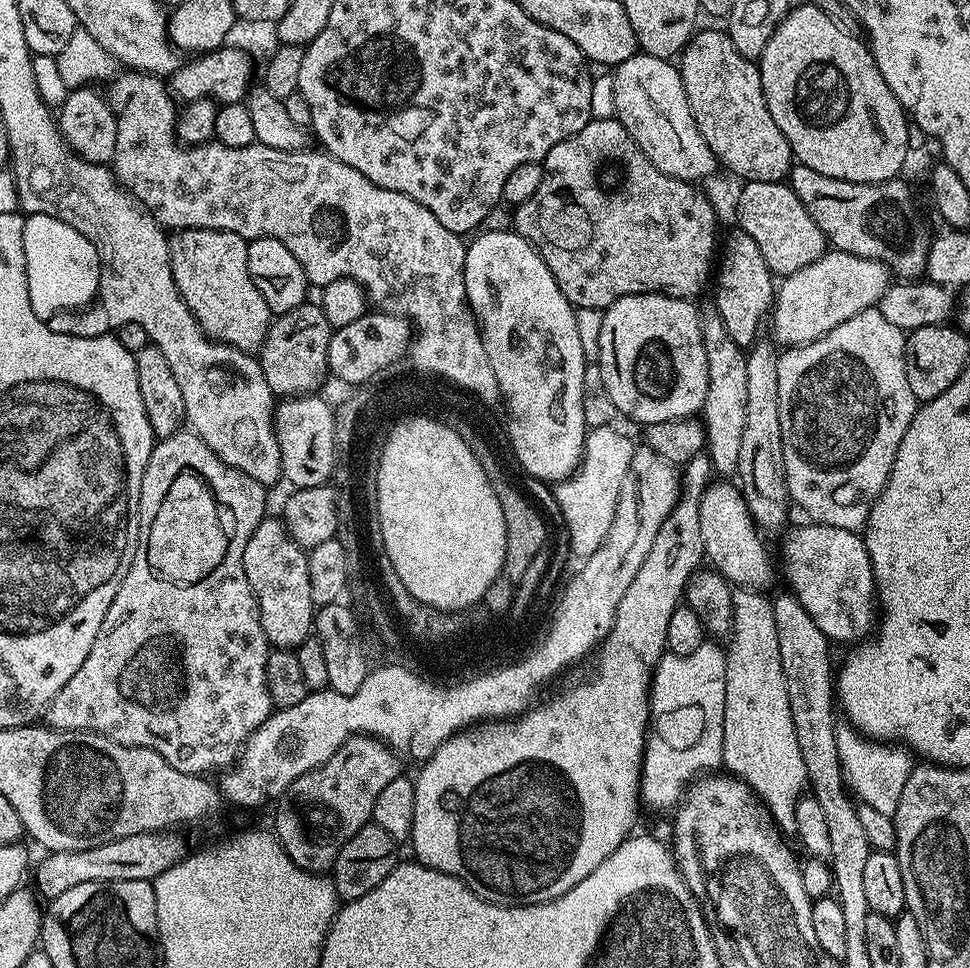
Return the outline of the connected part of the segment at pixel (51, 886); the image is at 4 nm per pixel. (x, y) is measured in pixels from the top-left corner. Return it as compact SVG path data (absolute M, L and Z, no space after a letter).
M176 830L163 832L143 832L130 834L126 838L118 838L106 842L102 846L94 846L90 850L62 850L61 852L48 852L45 860L36 868L36 884L40 887L39 895L51 898L58 894L66 894L73 886L82 886L82 882L110 882L111 880L150 880L155 881L170 866L184 859L186 849L181 833Z

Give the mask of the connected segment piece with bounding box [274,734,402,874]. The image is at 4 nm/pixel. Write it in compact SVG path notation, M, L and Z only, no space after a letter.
M361 734L342 742L322 766L299 776L275 805L274 835L286 854L290 854L294 866L307 872L327 873L342 846L373 819L378 794L402 776L400 760L383 740Z

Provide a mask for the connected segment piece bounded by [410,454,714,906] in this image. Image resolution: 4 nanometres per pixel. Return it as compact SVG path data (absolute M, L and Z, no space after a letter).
M701 454L690 458L690 462L683 465L680 476L680 497L676 499L676 505L670 510L666 522L662 522L662 530L658 530L658 538L654 538L654 546L650 546L650 554L646 554L646 562L638 566L638 574L634 574L634 582L630 582L626 594L622 594L622 602L618 602L618 614L614 614L614 626L598 650L600 658L596 662L596 669L592 672L592 680L580 681L560 698L544 706L537 705L505 724L486 724L481 728L457 733L451 739L444 740L430 759L419 765L420 773L414 776L414 816L410 835L410 843L412 842L412 848L416 851L415 859L419 863L442 874L450 874L458 878L467 888L474 890L474 894L478 894L483 900L489 900L492 904L509 906L545 904L548 900L566 894L566 890L578 886L578 882L582 882L586 874L598 870L598 866L602 866L602 862L606 862L606 858L614 854L614 850L618 850L620 843L633 835L635 828L632 827L636 824L636 815L639 814L640 808L642 809L640 768L644 764L644 738L648 734L650 719L652 675L656 672L658 662L666 654L666 625L670 623L670 614L674 614L674 610L681 607L688 580L692 573L701 567L705 559L702 526L698 523L698 506L713 476L714 469L707 455Z

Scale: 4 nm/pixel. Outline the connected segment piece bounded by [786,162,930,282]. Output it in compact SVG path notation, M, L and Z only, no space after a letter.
M796 162L786 180L835 251L882 262L895 275L896 272L900 275L897 277L908 282L925 275L930 235L916 213L912 192L903 184L903 179L877 184L846 182L826 178L826 174L818 174L818 170L810 170L810 166Z

